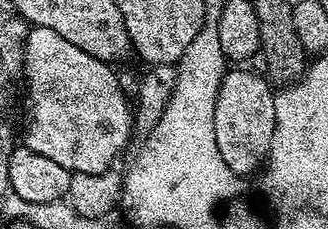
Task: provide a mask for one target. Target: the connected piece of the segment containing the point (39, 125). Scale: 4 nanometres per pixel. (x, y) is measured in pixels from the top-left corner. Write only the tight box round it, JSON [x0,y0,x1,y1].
[23,31,134,174]

